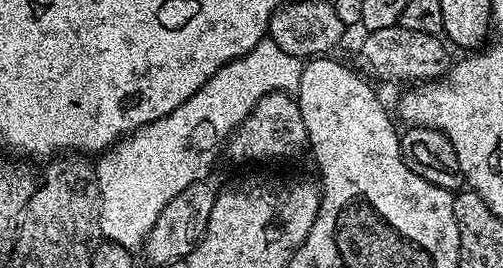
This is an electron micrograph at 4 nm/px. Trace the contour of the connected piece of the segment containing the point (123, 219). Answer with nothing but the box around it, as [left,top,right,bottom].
[95,38,305,250]

